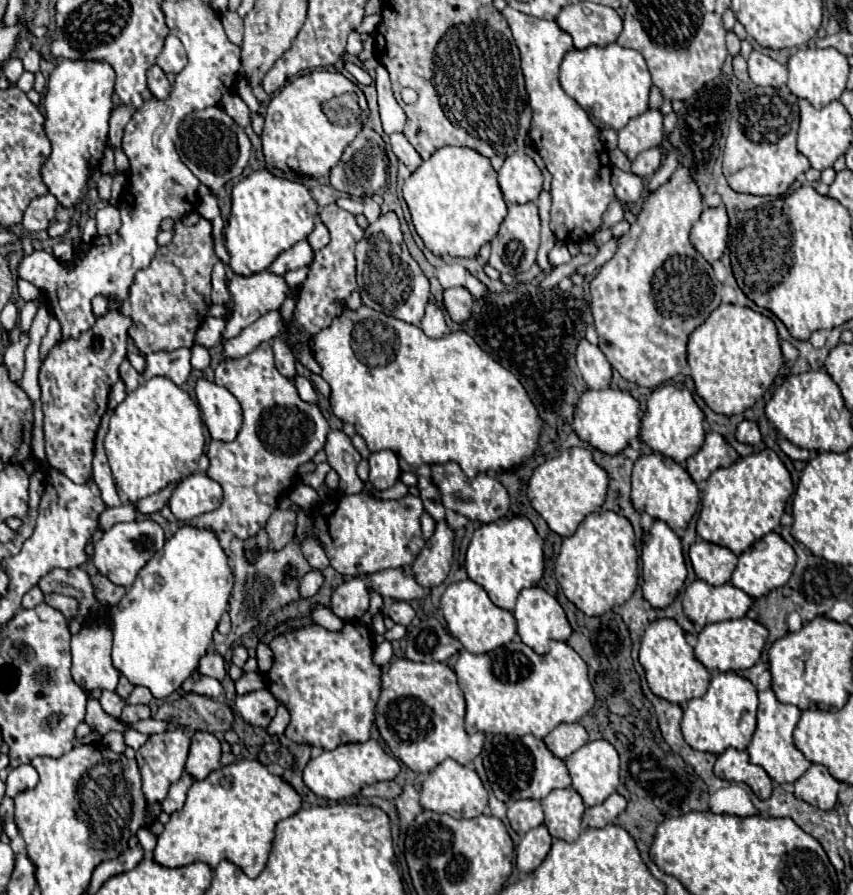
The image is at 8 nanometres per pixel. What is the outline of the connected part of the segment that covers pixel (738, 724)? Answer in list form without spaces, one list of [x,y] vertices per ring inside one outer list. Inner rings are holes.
[[[718,673],[712,677],[704,697],[688,701],[682,719],[682,735],[686,743],[696,751],[712,755],[720,755],[728,747],[744,751],[750,745],[756,729],[756,711],[758,711],[756,687],[736,673]]]

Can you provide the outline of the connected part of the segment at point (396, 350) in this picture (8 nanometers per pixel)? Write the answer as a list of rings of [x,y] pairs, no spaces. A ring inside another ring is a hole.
[[[362,305],[358,311],[346,309],[342,319],[334,319],[326,331],[320,331],[316,339],[310,341],[310,349],[322,367],[322,377],[332,389],[330,405],[334,415],[354,425],[370,453],[384,449],[394,451],[402,471],[418,473],[424,465],[454,461],[462,467],[466,477],[474,479],[478,473],[500,473],[528,463],[538,449],[544,419],[528,391],[512,371],[482,351],[466,331],[430,339],[420,327]]]

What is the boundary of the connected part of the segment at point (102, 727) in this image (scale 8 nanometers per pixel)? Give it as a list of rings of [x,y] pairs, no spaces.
[[[88,697],[88,709],[86,709],[86,719],[84,719],[94,733],[100,733],[102,737],[110,731],[118,731],[118,733],[126,733],[130,727],[126,723],[122,723],[118,717],[108,715],[100,703],[96,699]]]

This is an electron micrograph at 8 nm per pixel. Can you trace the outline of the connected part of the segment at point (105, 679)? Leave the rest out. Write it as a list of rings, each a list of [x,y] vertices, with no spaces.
[[[104,621],[84,625],[82,631],[72,637],[72,679],[76,681],[76,685],[80,685],[84,691],[92,691],[92,689],[114,691],[116,689],[120,673],[112,665],[110,649],[112,649],[112,631],[108,629]]]

